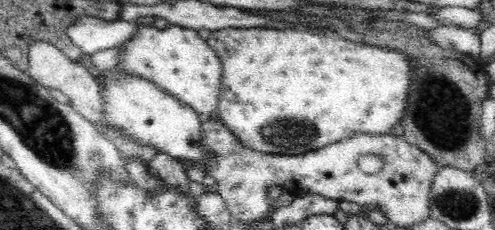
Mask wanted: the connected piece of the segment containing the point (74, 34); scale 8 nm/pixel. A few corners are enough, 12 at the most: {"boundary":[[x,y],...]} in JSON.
{"boundary":[[86,16],[68,27],[83,53],[121,46],[142,26],[137,21]]}

